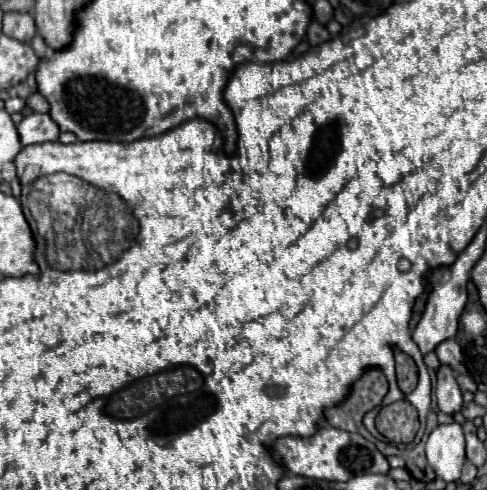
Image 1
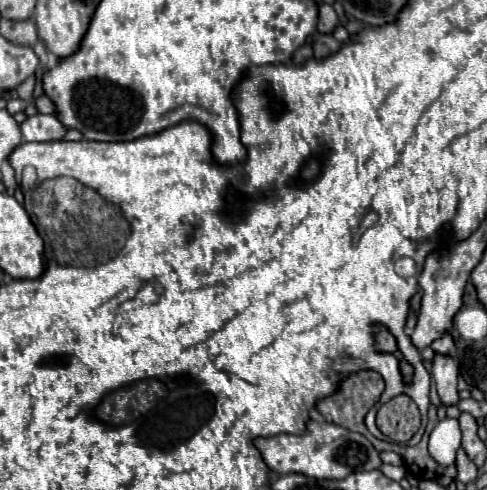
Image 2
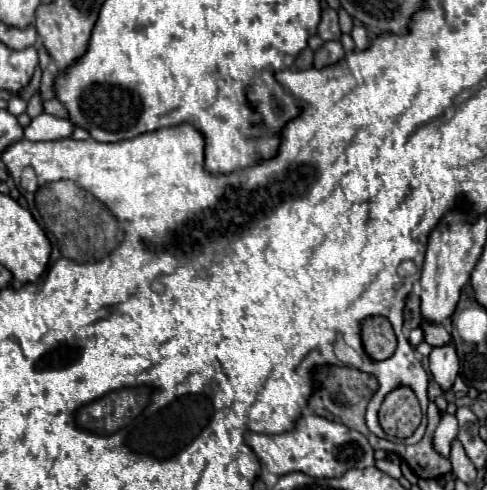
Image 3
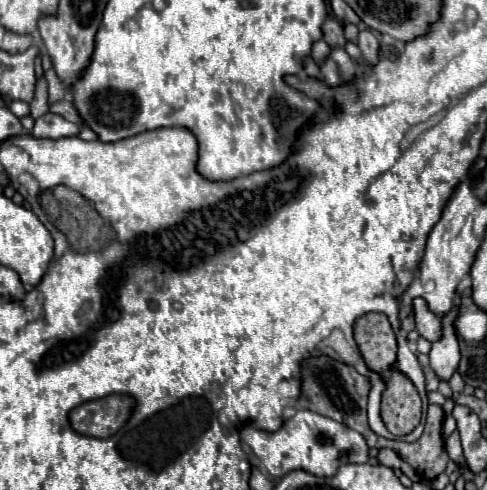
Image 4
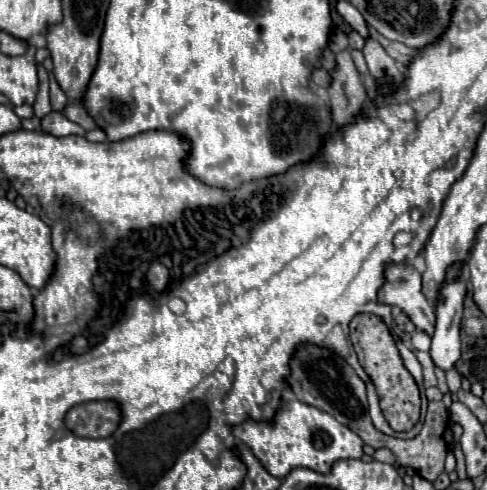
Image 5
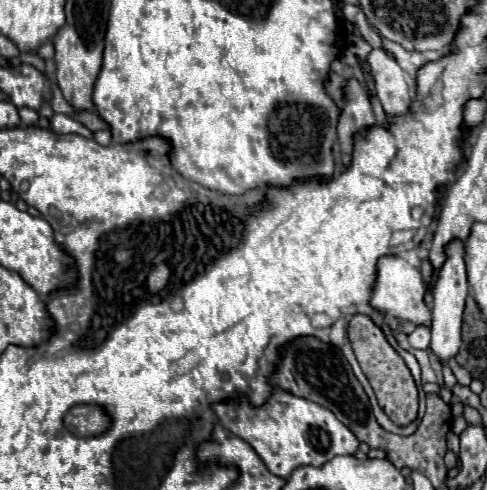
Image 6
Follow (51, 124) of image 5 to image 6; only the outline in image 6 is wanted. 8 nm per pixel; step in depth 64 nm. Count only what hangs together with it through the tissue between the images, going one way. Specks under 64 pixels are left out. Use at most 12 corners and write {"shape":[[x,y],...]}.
{"shape":[[54,114],[50,124],[58,134],[94,136],[84,124],[66,116]]}

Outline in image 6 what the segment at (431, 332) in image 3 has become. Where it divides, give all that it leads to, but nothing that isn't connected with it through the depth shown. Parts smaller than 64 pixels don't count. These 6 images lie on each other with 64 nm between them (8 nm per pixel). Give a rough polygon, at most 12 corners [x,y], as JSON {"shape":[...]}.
{"shape":[[417,250],[376,264],[374,310],[430,326]]}

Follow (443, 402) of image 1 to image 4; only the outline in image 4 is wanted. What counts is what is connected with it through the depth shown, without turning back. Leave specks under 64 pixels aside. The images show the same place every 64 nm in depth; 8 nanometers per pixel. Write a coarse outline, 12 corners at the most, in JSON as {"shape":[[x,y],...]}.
{"shape":[[458,304],[442,316],[442,336],[432,342],[430,366],[450,380],[460,362],[454,328]]}

